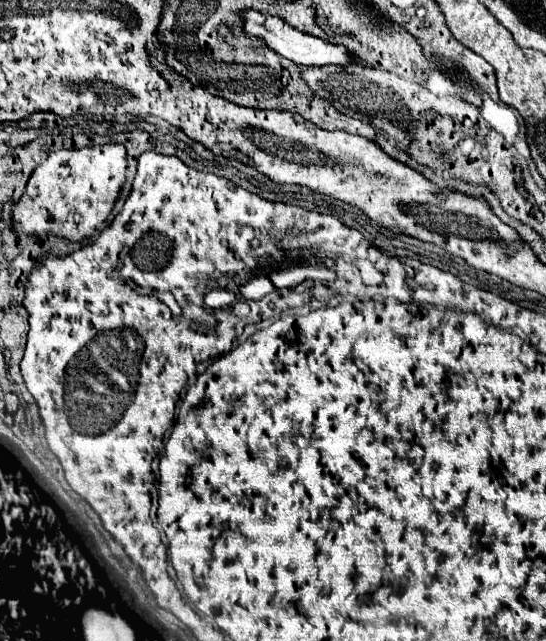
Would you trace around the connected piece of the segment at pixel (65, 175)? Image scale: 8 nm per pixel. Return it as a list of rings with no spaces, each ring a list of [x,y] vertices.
[[[108,143],[98,147],[66,149],[58,153],[56,165],[38,167],[30,175],[24,195],[12,205],[10,229],[26,235],[58,235],[72,243],[94,235],[108,219],[126,181],[126,147]]]

